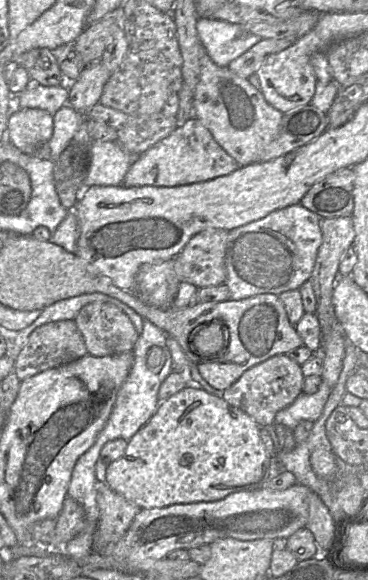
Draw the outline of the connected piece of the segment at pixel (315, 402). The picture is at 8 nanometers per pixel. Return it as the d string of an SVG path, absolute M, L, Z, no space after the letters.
M322 380L316 393L301 393L292 404L276 414L274 422L285 425L291 429L294 429L304 420L315 422L322 414L331 389L332 388Z

